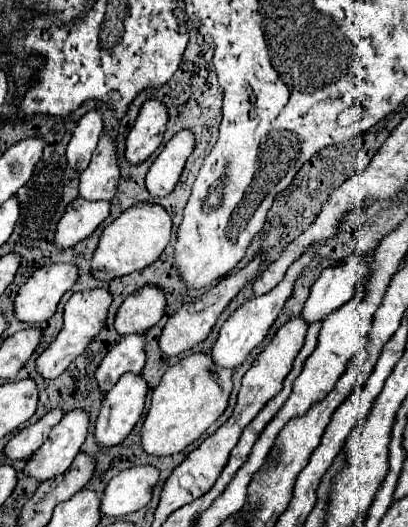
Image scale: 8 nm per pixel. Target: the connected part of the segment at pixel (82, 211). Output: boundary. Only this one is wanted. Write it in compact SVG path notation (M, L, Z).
M75 199L61 217L53 245L61 251L73 249L79 241L87 239L109 215L109 201L99 203L87 203L85 199Z

